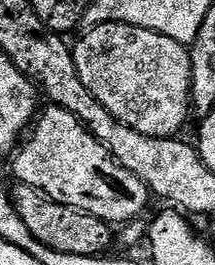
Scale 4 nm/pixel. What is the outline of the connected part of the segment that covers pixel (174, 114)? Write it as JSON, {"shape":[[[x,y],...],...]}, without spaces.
{"shape":[[[102,22],[100,26],[92,26],[86,31],[88,34],[80,40],[79,43],[74,43],[73,53],[75,56],[75,67],[77,68],[77,76],[81,80],[81,84],[85,84],[85,88],[89,88],[89,92],[96,100],[101,103],[107,111],[109,111],[116,120],[121,124],[125,124],[129,128],[133,128],[137,132],[141,132],[150,138],[174,138],[180,132],[179,129],[187,122],[187,113],[192,113],[191,105],[191,81],[193,80],[193,64],[191,63],[190,49],[184,43],[173,40],[164,34],[153,32],[149,28],[141,28],[134,26],[128,22]]]}

